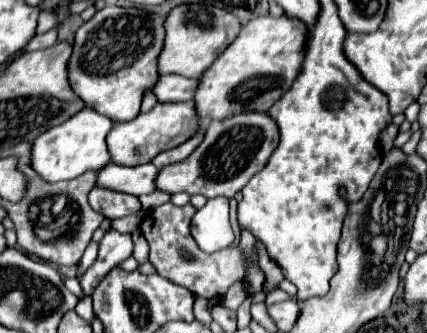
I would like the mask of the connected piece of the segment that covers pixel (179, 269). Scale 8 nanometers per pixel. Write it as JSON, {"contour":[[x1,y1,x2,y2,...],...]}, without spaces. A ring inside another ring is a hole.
{"contour":[[166,203,166,205,156,207,148,215,148,219,142,223,142,231,150,243,150,263,158,269,158,273,164,279,170,279,172,283,186,287,196,297,206,297,206,299,222,297,222,295,226,295,226,291,232,283,246,277,244,257,238,249,230,249,230,247,216,251,212,255,200,251,194,237,190,235,190,219,196,211,192,205,176,207,172,203],[186,253,192,257,194,263,184,263]]}

